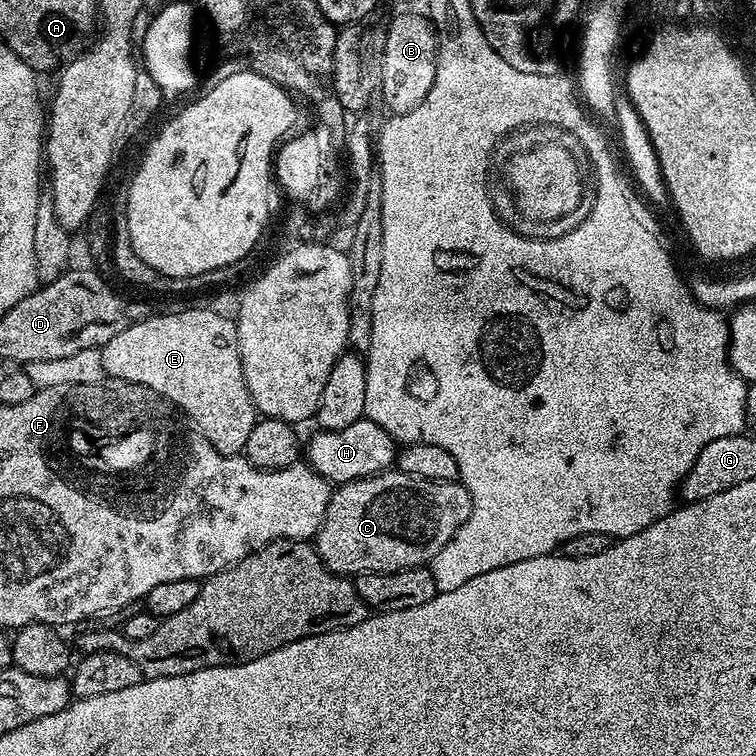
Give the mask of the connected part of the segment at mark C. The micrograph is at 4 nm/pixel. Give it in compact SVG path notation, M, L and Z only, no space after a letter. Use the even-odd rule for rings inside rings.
M398 470L379 472L361 480L351 480L333 487L332 497L326 506L326 514L314 537L314 547L320 561L342 576L355 578L361 572L397 572L407 568L427 565L454 538L454 534L470 518L472 499L459 482L430 482L410 478Z

